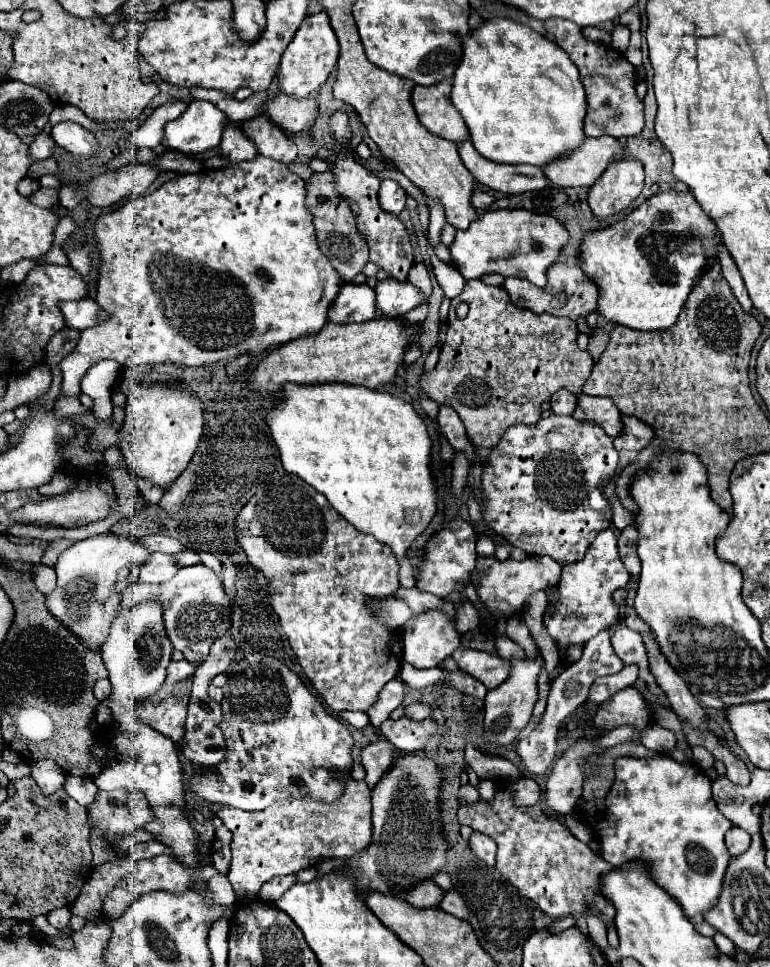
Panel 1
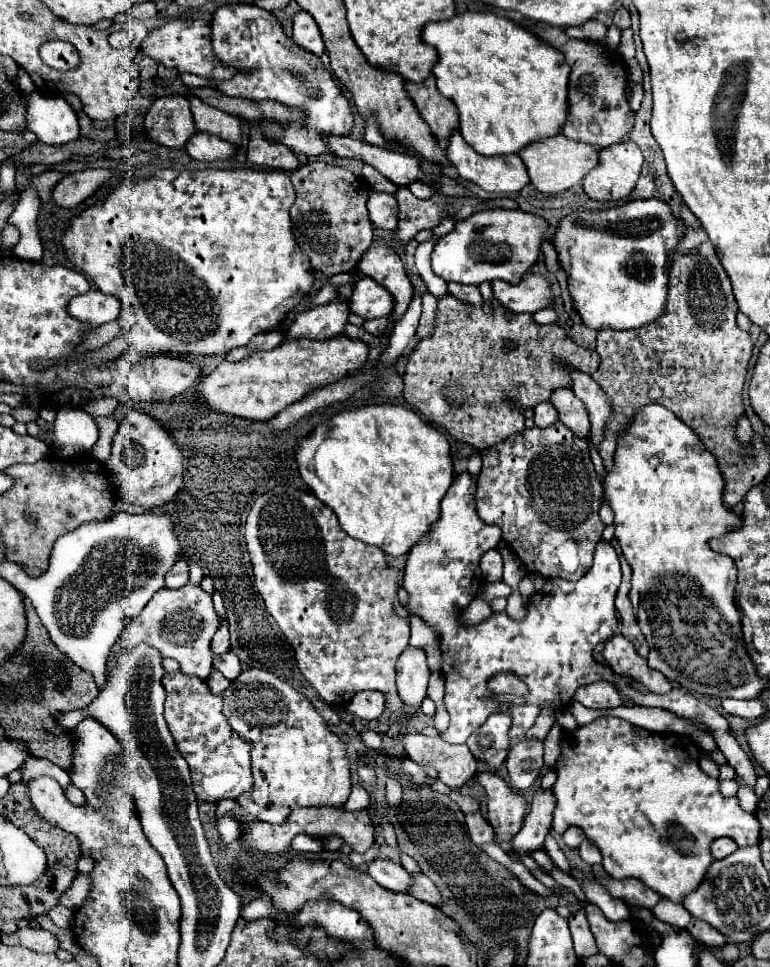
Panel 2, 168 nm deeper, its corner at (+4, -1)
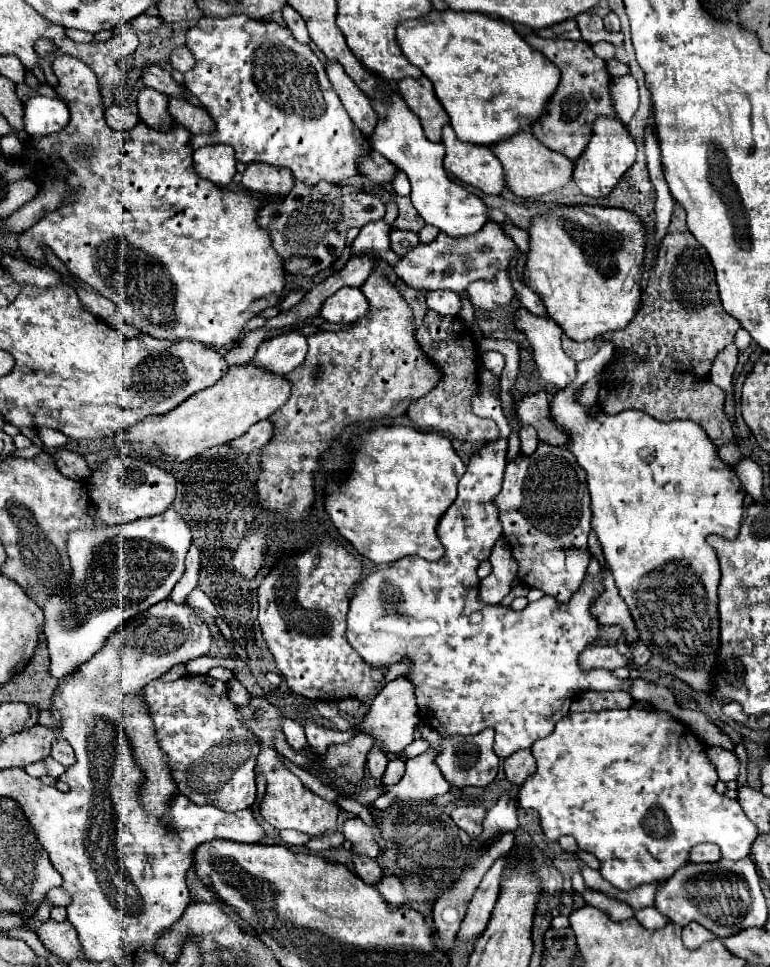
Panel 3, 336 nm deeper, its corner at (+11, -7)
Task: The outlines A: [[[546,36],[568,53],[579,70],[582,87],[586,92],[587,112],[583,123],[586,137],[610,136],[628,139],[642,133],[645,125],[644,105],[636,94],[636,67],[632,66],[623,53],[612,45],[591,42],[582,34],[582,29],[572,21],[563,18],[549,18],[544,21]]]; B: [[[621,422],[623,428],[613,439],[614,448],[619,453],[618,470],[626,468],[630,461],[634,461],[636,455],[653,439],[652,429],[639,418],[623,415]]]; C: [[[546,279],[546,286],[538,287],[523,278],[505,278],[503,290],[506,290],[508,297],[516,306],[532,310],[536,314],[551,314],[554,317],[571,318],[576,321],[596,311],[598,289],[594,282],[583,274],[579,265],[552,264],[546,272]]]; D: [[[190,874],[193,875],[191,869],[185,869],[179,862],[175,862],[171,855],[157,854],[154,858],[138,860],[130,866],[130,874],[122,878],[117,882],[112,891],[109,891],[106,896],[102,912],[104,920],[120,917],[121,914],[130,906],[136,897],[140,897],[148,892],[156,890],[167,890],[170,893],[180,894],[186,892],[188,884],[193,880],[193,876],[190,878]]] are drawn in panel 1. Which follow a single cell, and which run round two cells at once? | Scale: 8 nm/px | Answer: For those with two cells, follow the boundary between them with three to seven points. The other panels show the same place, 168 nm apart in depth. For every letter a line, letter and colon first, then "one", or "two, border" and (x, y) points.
A: one
B: one
C: one
D: one

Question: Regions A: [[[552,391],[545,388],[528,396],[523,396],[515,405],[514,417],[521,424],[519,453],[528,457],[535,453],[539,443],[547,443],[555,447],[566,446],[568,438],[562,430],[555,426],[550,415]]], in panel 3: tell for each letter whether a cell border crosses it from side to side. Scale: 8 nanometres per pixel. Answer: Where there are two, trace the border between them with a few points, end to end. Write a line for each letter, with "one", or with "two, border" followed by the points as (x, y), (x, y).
A: two, border (521, 427), (530, 425), (535, 430), (540, 442)

